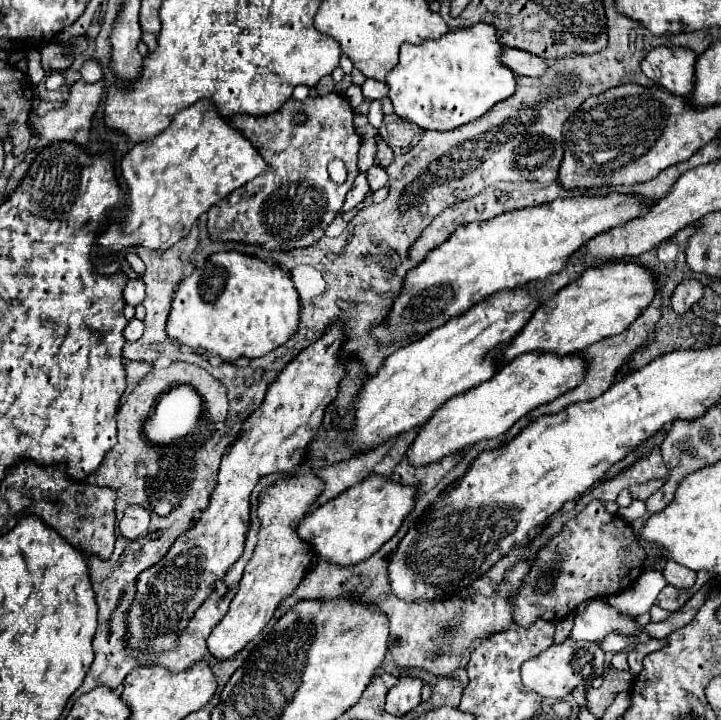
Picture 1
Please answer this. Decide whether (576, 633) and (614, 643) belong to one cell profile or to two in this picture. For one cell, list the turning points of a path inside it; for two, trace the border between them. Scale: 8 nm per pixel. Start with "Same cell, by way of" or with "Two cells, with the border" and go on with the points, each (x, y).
Two cells, with the border (599, 642), (601, 642), (608, 634), (611, 634), (612, 632), (619, 632), (621, 635), (624, 635), (625, 637), (632, 637), (635, 639)

